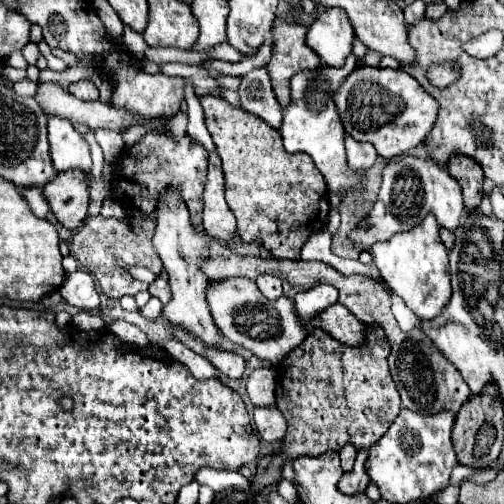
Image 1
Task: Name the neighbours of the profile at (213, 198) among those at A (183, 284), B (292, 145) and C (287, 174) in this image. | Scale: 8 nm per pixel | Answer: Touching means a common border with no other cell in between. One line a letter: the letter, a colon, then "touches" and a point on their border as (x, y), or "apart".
A: touches (206, 232)
B: apart
C: touches (224, 191)

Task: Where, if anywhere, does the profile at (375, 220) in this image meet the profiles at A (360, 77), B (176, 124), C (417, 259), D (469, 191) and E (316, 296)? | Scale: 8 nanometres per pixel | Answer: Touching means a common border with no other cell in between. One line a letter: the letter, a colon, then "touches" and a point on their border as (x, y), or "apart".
A: touches (397, 155)
B: apart
C: touches (409, 229)
D: touches (460, 186)
E: apart

